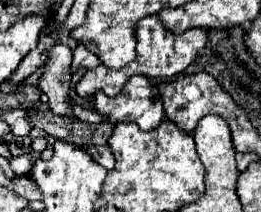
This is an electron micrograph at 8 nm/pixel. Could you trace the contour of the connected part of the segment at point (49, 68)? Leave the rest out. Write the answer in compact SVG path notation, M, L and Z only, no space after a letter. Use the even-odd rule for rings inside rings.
M52 45L48 49L48 61L42 65L42 77L38 87L48 95L50 109L56 115L68 115L72 117L72 109L68 105L70 95L70 65L72 65L72 49L68 45Z

